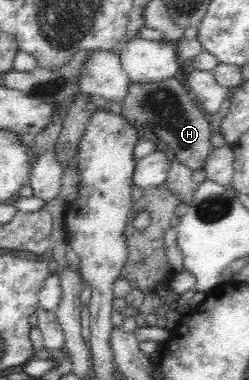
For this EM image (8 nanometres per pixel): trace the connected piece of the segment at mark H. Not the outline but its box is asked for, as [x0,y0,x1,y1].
[120,77,213,169]

